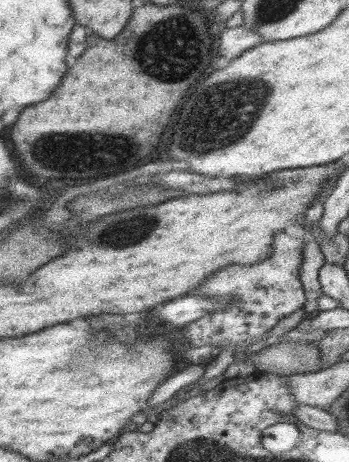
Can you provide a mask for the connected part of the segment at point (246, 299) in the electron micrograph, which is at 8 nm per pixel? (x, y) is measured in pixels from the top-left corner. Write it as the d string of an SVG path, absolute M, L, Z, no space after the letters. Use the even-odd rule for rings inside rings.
M284 230L279 231L273 234L271 253L267 258L251 265L229 265L211 273L205 282L190 294L196 293L203 298L217 298L223 307L182 326L180 341L191 348L212 344L220 351L233 346L239 346L237 351L241 351L247 346L243 342L255 336L263 336L281 318L289 316L297 308L302 308L305 294L299 281L299 266L303 247L301 238L295 239Z

